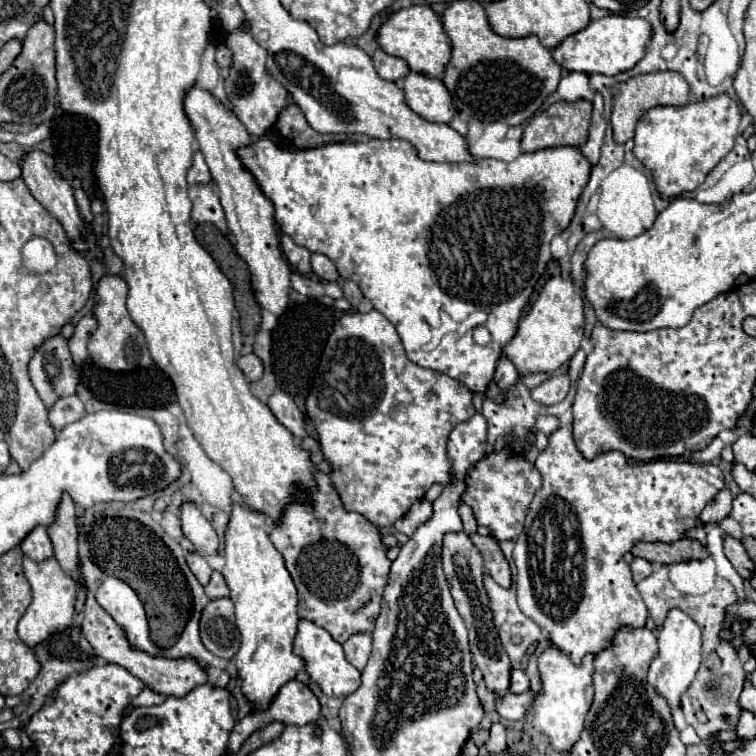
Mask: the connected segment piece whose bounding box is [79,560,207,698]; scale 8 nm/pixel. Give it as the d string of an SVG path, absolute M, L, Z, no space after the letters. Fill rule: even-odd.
M91 560L81 562L79 564L79 576L81 576L81 584L87 588L87 598L85 598L85 608L83 608L83 622L81 622L81 632L83 636L89 640L89 644L93 646L95 654L101 656L103 660L111 662L111 664L119 664L123 668L127 668L133 676L137 676L147 688L151 688L153 692L161 694L161 696L175 696L181 698L185 694L189 694L193 688L201 686L207 682L207 668L201 666L195 658L159 658L159 656L151 656L143 650L137 650L131 646L131 642L125 636L125 630L97 604L95 600L95 590L99 588L101 576L103 572L99 570L97 564L93 564Z

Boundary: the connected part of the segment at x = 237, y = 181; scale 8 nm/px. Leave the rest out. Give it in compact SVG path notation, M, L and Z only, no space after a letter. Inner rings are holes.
M193 86L185 92L183 106L185 106L187 118L191 120L195 138L199 142L203 156L205 156L205 162L213 176L213 182L219 188L221 206L225 210L225 218L227 218L231 236L235 238L235 250L249 266L253 294L255 294L257 302L261 304L261 308L271 310L273 314L281 316L289 302L291 268L287 266L287 260L281 252L279 238L275 232L273 204L257 188L257 182L253 180L253 176L249 176L249 172L245 172L245 168L241 168L241 162L237 160L237 154L235 154L237 148L251 144L251 136L233 112L223 108L211 92L201 90L199 86Z

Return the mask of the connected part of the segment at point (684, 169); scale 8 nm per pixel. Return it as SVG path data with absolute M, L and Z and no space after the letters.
M729 94L711 96L699 104L655 106L637 122L633 154L653 172L657 190L663 198L691 192L705 182L707 174L733 148L739 136L741 114L741 106Z

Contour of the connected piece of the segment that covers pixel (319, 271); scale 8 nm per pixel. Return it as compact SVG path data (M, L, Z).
M313 254L313 256L311 256L311 268L313 268L313 272L315 272L321 280L333 282L333 280L339 278L335 264L333 264L327 256L323 256L323 254Z

